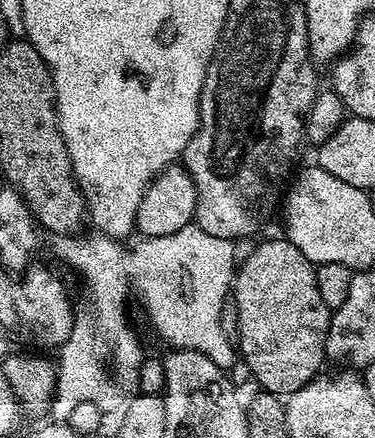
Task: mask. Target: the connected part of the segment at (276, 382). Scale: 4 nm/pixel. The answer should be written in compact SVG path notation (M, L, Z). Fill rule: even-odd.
M286 238L280 240L268 240L265 244L260 244L248 257L239 261L238 267L234 273L234 300L236 296L236 328L240 331L240 344L238 340L238 352L247 366L252 371L253 381L257 385L261 384L265 393L271 394L277 398L287 398L292 393L297 392L302 386L306 386L311 380L317 379L321 375L320 367L326 364L324 355L324 347L326 346L326 338L328 337L328 327L332 321L332 312L326 306L326 302L322 302L322 294L318 294L318 282L316 281L316 270L311 260L308 260L302 250L294 247Z

